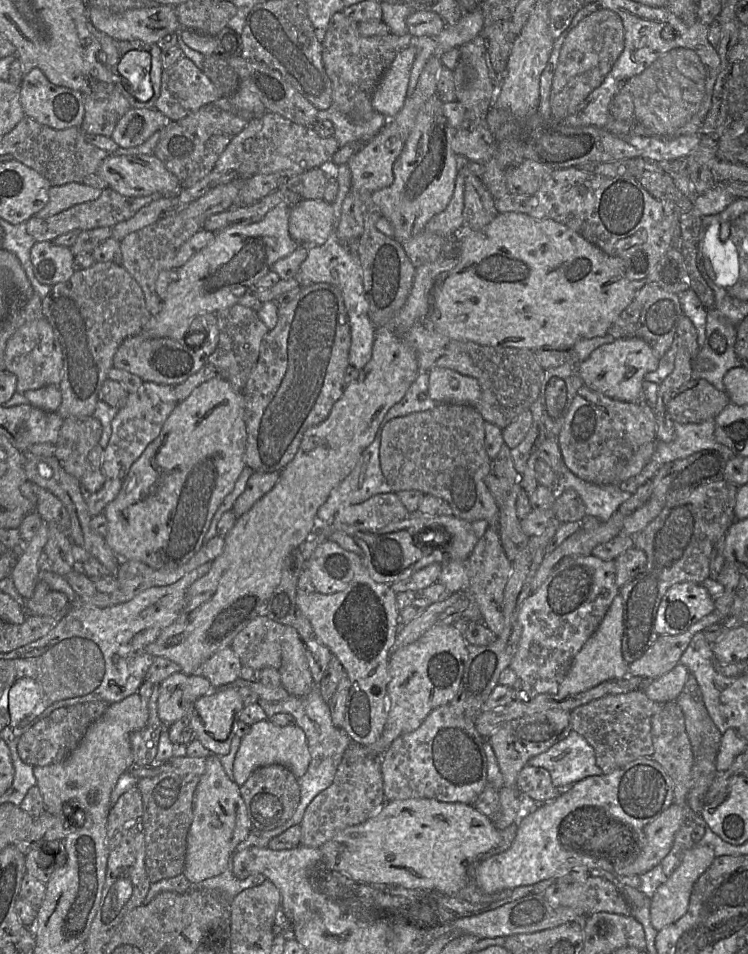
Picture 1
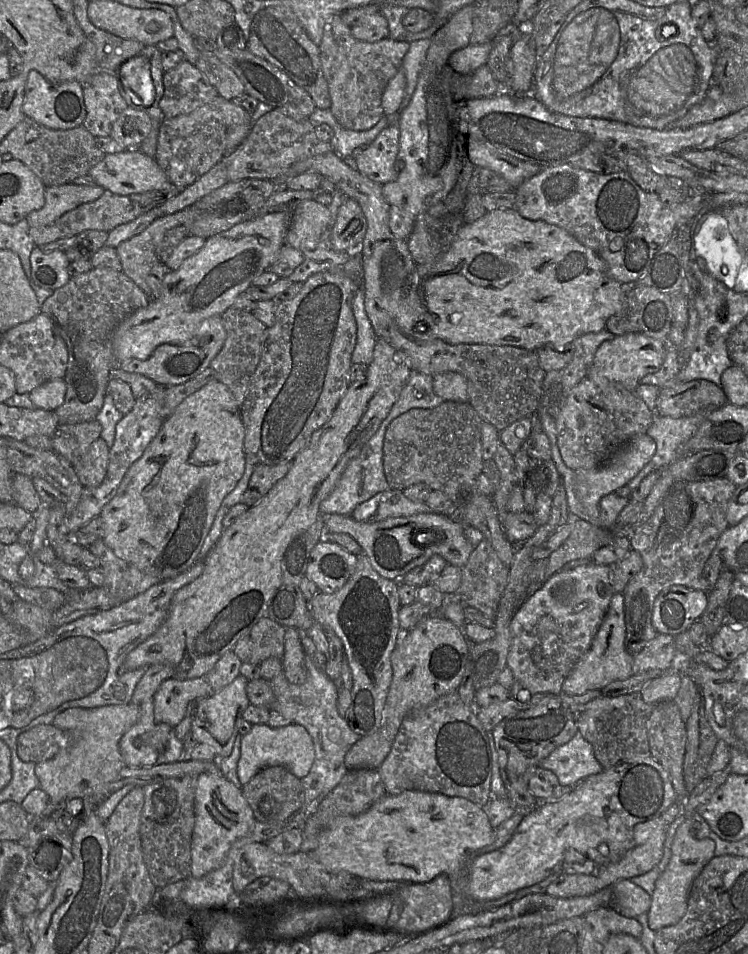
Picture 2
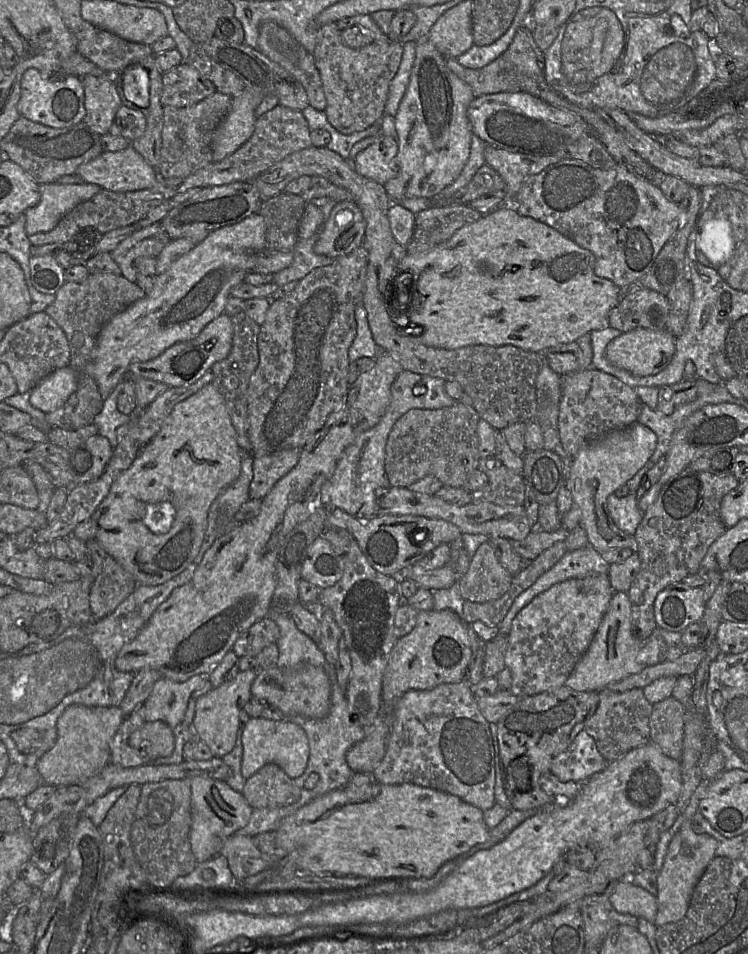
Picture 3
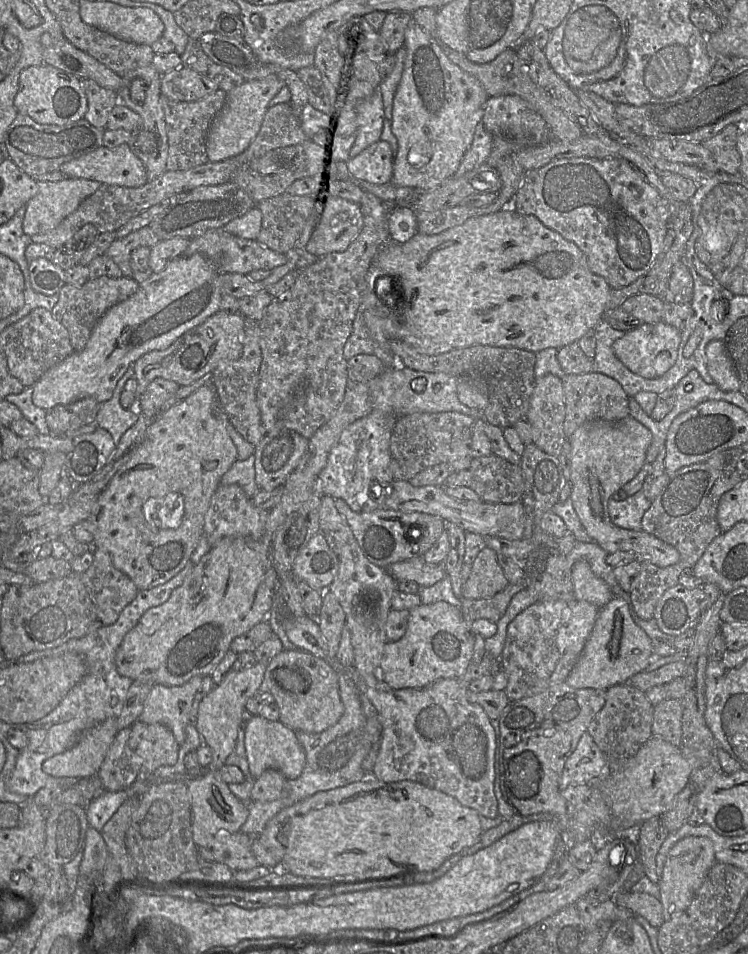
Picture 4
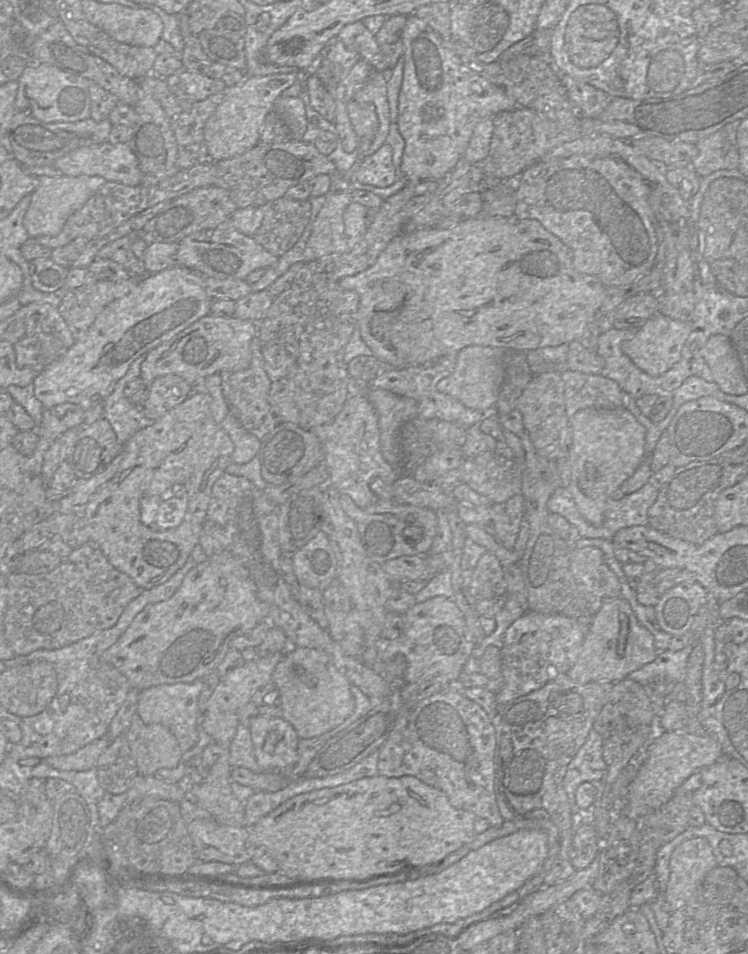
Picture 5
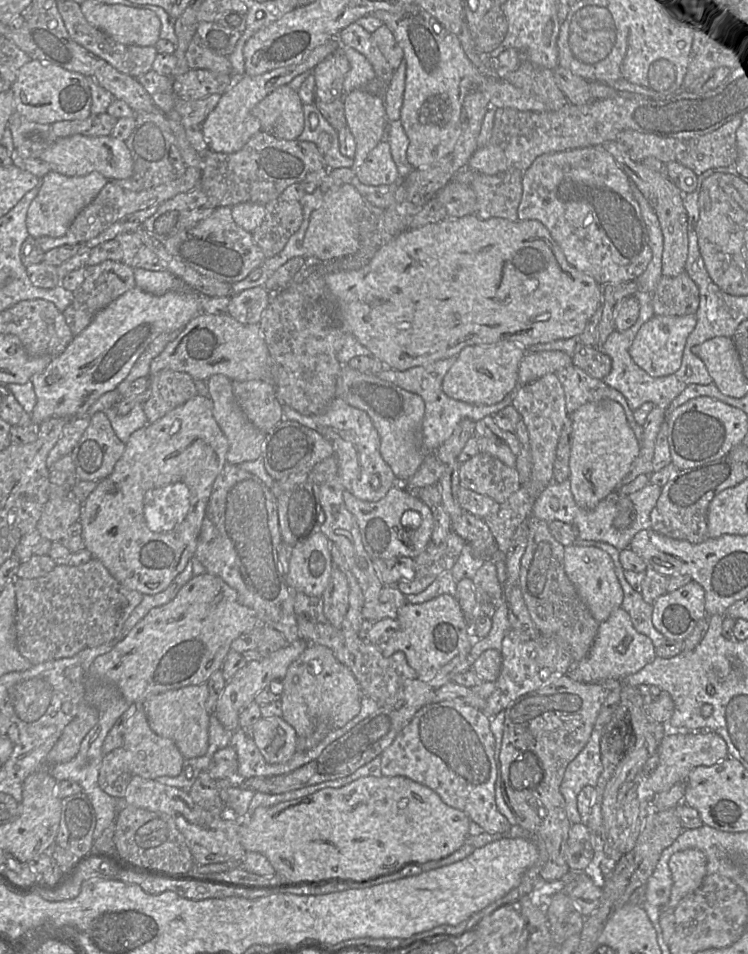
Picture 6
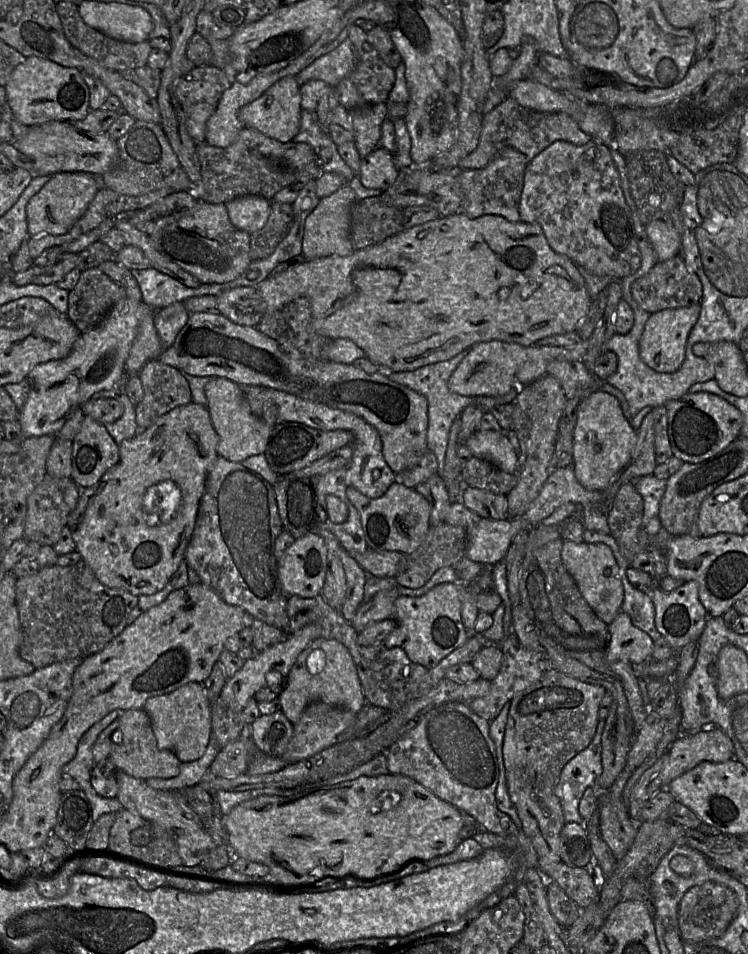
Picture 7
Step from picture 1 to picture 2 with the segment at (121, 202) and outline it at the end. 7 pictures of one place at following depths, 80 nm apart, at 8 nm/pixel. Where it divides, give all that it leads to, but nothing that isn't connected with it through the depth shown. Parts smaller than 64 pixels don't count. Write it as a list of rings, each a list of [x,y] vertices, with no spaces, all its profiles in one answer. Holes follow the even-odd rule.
[[[176,187],[152,190],[144,193],[118,195],[109,190],[92,202],[83,203],[66,212],[52,224],[43,227],[29,227],[29,234],[36,246],[43,246],[58,239],[77,236],[85,230],[102,230],[109,232],[118,225],[130,222],[141,214],[155,208],[179,192]]]

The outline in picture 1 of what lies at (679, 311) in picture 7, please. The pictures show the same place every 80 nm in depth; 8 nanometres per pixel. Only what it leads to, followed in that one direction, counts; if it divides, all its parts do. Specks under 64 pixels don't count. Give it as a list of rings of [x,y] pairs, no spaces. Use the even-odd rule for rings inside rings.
[[[640,338],[616,339],[600,346],[580,362],[579,374],[589,389],[615,400],[635,403],[643,401],[644,376],[658,368],[659,360],[648,343]]]

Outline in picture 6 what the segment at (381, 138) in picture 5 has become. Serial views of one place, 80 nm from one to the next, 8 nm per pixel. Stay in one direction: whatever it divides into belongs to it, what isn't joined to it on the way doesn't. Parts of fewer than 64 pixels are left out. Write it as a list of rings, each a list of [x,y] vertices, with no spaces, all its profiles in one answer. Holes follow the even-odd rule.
[[[340,45],[341,50],[349,61],[350,69],[343,82],[345,94],[353,90],[363,90],[372,82],[376,75],[370,62],[350,46]]]

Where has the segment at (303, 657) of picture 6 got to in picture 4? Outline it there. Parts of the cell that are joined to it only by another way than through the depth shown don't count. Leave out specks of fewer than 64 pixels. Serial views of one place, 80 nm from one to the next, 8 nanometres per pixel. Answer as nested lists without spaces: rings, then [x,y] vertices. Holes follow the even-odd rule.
[[[299,649],[282,650],[268,663],[259,693],[271,695],[279,709],[279,721],[286,727],[294,732],[320,733],[336,724],[344,712],[338,681],[338,674],[324,659]]]

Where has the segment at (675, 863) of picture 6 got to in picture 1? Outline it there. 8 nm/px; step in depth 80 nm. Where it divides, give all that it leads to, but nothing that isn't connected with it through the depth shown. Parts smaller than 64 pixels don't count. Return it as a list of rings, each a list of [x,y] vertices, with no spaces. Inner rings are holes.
[[[709,845],[693,846],[688,849],[681,860],[679,866],[673,871],[673,873],[667,878],[667,881],[661,884],[654,893],[654,896],[650,902],[650,921],[653,928],[656,931],[660,931],[663,928],[678,921],[687,911],[689,906],[689,899],[691,896],[692,888],[697,879],[708,869],[715,858],[714,850]]]

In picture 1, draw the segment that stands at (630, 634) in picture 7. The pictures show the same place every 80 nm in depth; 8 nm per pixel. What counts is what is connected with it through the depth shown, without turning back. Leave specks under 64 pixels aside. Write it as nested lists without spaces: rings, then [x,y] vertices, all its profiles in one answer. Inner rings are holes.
[[[618,593],[609,606],[601,623],[592,636],[575,655],[572,663],[559,685],[558,694],[569,696],[584,692],[603,682],[621,679],[628,675],[629,664],[625,662],[621,652],[623,636],[623,602]]]

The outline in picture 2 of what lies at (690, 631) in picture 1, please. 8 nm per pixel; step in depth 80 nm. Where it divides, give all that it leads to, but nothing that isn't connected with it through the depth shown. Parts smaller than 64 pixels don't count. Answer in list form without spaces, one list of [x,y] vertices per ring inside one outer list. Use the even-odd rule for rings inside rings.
[[[657,633],[645,647],[634,656],[633,674],[648,670],[669,670],[676,656],[675,635]]]

